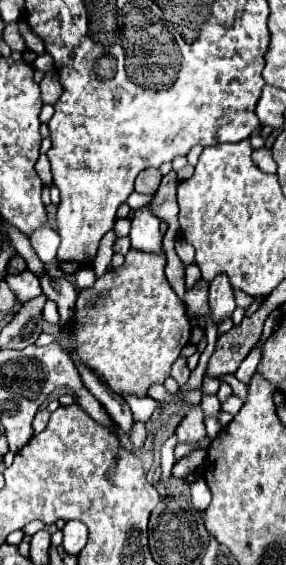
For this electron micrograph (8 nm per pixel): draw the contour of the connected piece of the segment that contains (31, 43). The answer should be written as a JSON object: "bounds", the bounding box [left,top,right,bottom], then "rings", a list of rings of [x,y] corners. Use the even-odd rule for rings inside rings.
{"bounds":[18,19,45,55],"rings":[[[25,19],[18,20],[18,28],[20,34],[25,40],[26,47],[33,52],[35,51],[37,55],[42,55],[45,53],[43,40],[31,31],[27,23],[20,23],[25,21]]]}

